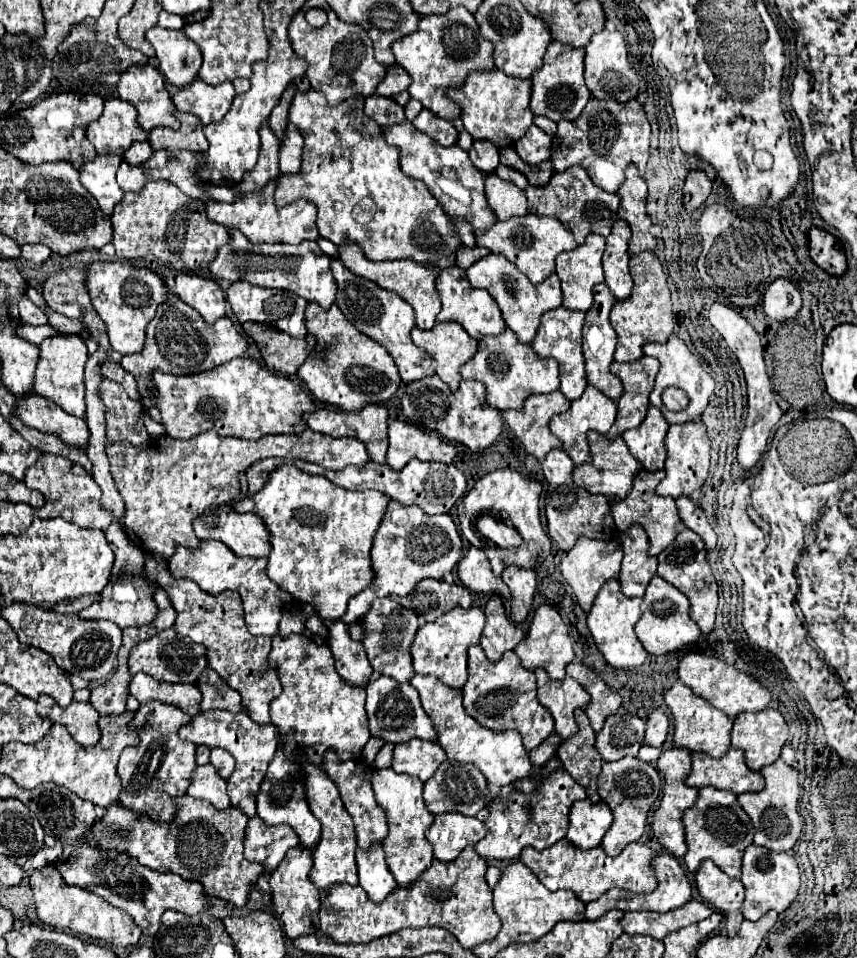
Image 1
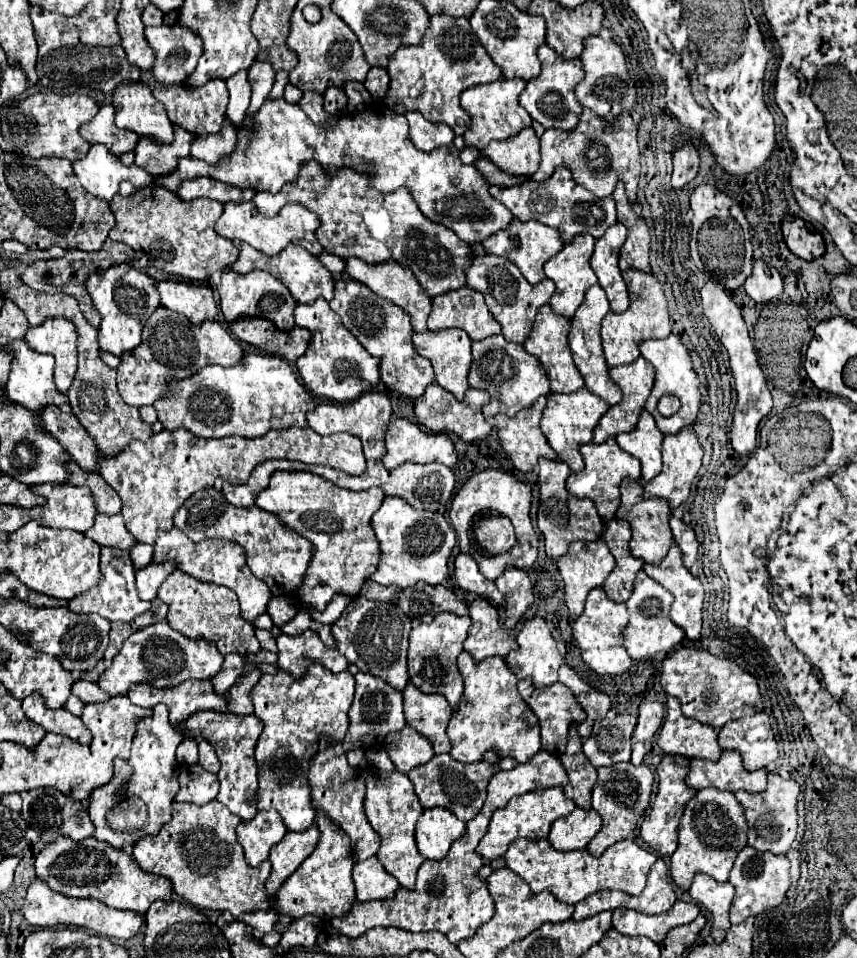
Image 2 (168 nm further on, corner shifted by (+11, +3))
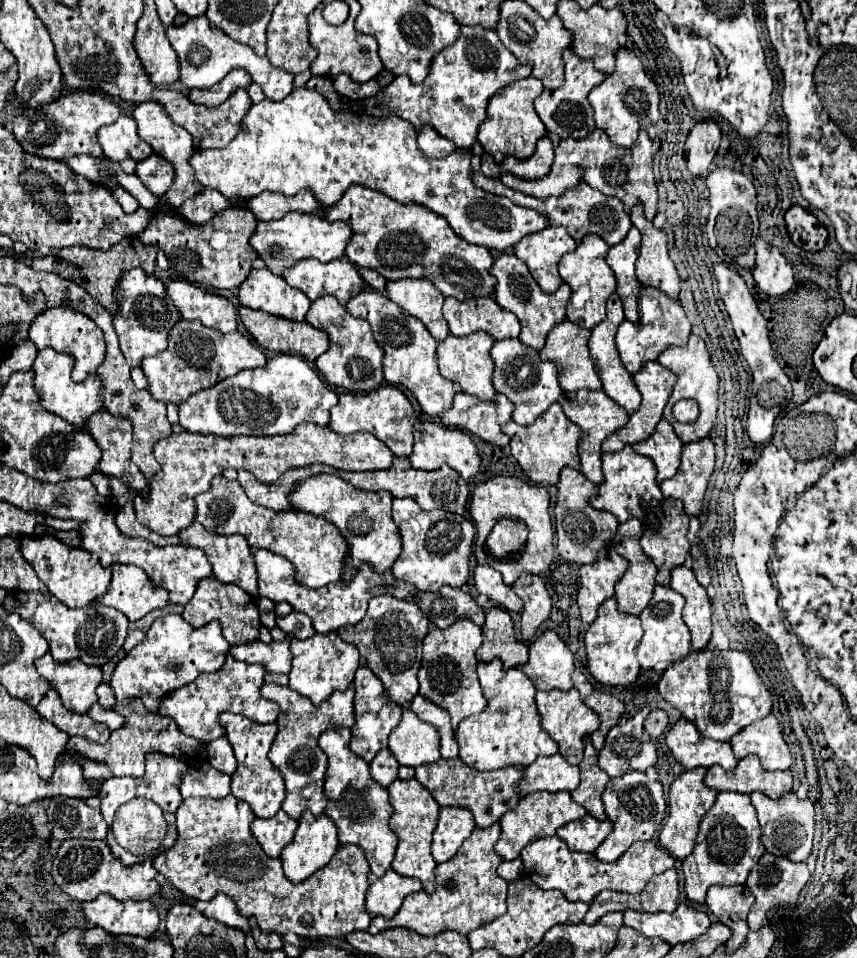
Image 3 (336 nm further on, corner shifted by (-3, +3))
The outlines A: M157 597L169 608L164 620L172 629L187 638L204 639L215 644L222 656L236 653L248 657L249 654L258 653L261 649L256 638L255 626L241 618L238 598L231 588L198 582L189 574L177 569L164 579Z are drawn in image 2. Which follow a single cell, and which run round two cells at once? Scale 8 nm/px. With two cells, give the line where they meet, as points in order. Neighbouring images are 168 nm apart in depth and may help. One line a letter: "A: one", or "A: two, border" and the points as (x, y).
A: one

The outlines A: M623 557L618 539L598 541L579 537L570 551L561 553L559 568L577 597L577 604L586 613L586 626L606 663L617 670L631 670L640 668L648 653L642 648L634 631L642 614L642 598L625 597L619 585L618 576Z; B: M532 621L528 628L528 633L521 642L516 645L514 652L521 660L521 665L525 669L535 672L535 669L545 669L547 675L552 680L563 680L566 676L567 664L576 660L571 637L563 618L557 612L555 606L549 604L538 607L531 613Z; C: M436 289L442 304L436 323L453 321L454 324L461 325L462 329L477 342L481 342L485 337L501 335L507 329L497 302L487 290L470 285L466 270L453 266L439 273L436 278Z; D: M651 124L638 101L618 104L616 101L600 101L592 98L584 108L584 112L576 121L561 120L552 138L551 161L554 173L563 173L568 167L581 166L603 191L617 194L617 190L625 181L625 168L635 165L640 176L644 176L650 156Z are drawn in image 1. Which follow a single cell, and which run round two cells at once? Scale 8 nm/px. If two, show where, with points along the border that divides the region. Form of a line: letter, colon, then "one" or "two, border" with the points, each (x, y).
A: two, border (617, 578), (611, 578), (598, 591), (588, 614)
B: one
C: one
D: one

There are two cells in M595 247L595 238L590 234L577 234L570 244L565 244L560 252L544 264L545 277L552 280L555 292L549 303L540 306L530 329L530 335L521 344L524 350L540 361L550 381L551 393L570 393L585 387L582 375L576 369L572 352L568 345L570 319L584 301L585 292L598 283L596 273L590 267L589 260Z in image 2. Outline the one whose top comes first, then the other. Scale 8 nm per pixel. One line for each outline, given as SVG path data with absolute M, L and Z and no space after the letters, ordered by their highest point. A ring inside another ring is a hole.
M586 233L577 234L570 244L565 244L562 250L557 252L555 256L552 256L543 266L545 277L552 280L555 285L554 295L550 297L549 300L550 307L553 307L553 310L555 310L557 314L566 316L568 319L574 317L576 309L579 308L582 301L584 301L586 290L598 283L596 273L594 273L589 263L594 247L594 237Z
M550 304L538 308L534 323L530 329L530 335L521 344L524 350L532 357L540 361L550 381L551 393L570 393L585 387L582 375L576 369L572 352L568 345L568 334L570 331L570 319L557 314Z

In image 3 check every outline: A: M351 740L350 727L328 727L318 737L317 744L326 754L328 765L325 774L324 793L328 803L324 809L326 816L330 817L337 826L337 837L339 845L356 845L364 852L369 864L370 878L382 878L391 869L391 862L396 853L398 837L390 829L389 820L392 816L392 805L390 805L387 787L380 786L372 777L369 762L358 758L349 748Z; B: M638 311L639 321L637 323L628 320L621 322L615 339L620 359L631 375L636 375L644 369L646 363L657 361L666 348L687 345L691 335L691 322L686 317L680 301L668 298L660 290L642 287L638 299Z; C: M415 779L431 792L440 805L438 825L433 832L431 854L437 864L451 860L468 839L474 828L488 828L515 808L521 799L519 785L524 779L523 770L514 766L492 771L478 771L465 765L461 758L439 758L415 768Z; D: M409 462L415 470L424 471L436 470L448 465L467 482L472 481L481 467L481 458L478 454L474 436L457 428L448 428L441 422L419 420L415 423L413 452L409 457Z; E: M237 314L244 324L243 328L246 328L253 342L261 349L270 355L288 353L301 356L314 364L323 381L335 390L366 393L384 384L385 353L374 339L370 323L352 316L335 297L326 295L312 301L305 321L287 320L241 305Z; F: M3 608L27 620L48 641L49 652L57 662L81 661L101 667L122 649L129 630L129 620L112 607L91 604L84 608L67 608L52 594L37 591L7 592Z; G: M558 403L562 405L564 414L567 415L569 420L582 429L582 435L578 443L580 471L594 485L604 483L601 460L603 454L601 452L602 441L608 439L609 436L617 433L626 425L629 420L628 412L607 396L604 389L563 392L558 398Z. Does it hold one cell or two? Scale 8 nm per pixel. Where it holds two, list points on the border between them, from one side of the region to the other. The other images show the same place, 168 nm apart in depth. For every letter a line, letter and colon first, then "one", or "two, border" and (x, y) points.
A: one
B: one
C: two, border (441, 806), (455, 805), (465, 808), (472, 815), (477, 826)
D: one
E: two, border (305, 321), (320, 328), (329, 339), (327, 349), (314, 363)
F: one
G: one

